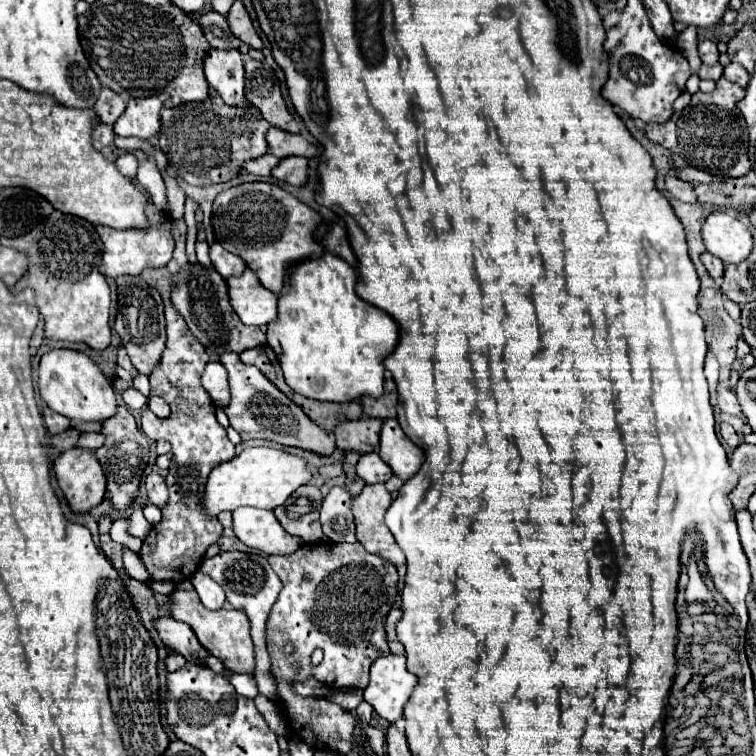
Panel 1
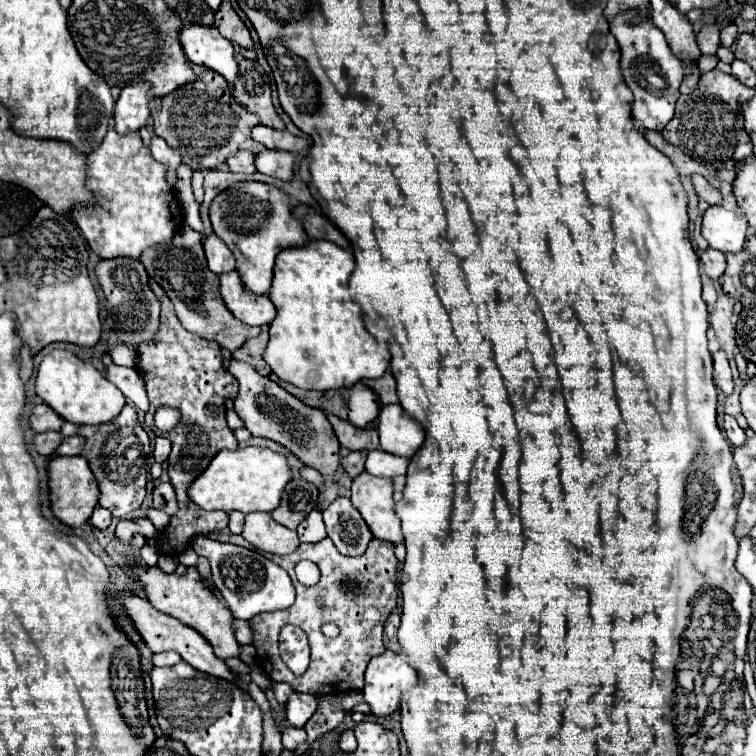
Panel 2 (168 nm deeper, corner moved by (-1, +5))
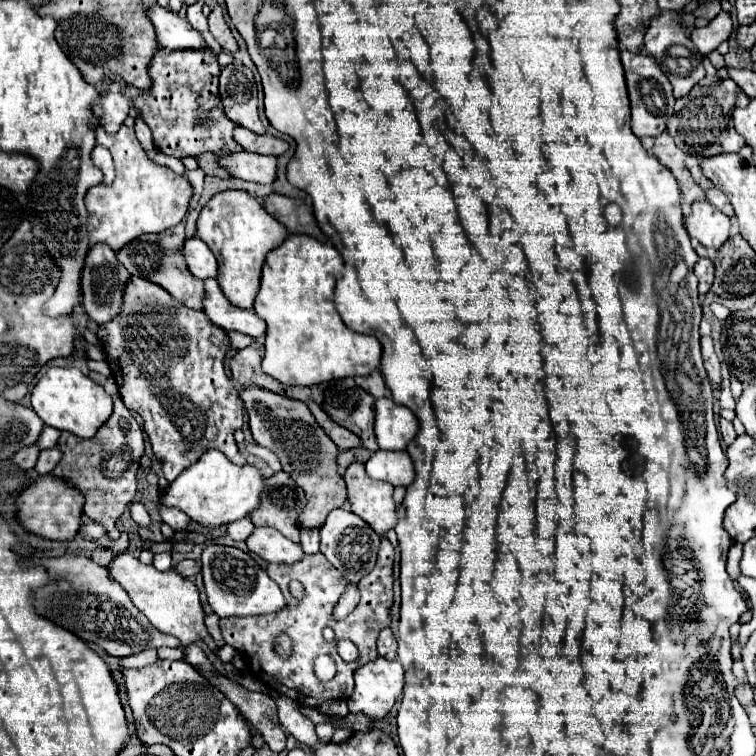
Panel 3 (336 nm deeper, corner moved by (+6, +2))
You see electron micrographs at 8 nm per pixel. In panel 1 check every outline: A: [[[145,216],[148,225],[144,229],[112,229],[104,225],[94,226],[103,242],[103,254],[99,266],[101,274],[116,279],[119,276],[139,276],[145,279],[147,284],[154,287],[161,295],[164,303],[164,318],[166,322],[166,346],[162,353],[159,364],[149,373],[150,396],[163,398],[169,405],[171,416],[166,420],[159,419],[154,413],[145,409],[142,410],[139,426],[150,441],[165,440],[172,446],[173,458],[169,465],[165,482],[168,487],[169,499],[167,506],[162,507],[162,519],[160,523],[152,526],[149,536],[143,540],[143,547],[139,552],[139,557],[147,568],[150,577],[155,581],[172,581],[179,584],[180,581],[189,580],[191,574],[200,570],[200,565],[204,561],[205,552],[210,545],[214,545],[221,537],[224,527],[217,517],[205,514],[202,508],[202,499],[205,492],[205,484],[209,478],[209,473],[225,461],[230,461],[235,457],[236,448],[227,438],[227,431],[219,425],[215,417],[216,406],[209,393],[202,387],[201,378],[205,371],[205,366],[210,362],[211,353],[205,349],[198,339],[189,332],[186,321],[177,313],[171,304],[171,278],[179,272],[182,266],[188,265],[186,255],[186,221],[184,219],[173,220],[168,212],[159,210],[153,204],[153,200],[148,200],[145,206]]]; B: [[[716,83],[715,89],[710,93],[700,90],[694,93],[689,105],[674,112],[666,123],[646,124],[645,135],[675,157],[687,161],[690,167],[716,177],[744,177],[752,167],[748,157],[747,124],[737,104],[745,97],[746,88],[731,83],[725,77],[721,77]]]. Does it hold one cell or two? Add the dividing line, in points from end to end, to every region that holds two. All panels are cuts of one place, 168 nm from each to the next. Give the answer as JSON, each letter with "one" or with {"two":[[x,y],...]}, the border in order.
{"A":{"two":[[173,220],[170,231],[174,248],[168,262],[161,267],[146,267],[141,273]]},"B":"one"}

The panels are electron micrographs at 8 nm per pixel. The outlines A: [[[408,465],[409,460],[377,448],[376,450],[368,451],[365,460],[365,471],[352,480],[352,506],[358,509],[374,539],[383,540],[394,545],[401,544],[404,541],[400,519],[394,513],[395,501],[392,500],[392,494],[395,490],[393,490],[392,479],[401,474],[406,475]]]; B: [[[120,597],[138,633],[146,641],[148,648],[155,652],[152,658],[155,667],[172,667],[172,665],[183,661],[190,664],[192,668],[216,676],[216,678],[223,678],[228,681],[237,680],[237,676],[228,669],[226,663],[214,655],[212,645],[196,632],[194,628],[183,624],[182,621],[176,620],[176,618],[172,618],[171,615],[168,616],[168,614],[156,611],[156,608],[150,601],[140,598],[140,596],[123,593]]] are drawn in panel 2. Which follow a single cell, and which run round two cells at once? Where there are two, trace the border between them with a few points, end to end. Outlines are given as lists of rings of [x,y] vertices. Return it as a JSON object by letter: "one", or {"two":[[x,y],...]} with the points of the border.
{"A":{"two":[[365,471],[371,475],[391,479]]},"B":{"two":[[155,653],[172,650],[182,660]]}}

